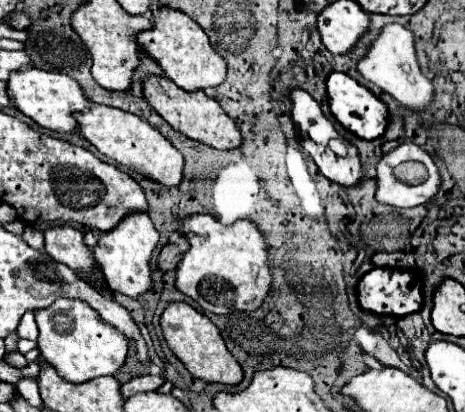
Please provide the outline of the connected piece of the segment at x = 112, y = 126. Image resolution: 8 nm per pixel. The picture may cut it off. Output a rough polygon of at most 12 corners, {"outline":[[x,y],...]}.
{"outline":[[93,105],[81,135],[103,155],[177,187],[183,155],[141,117]]}

